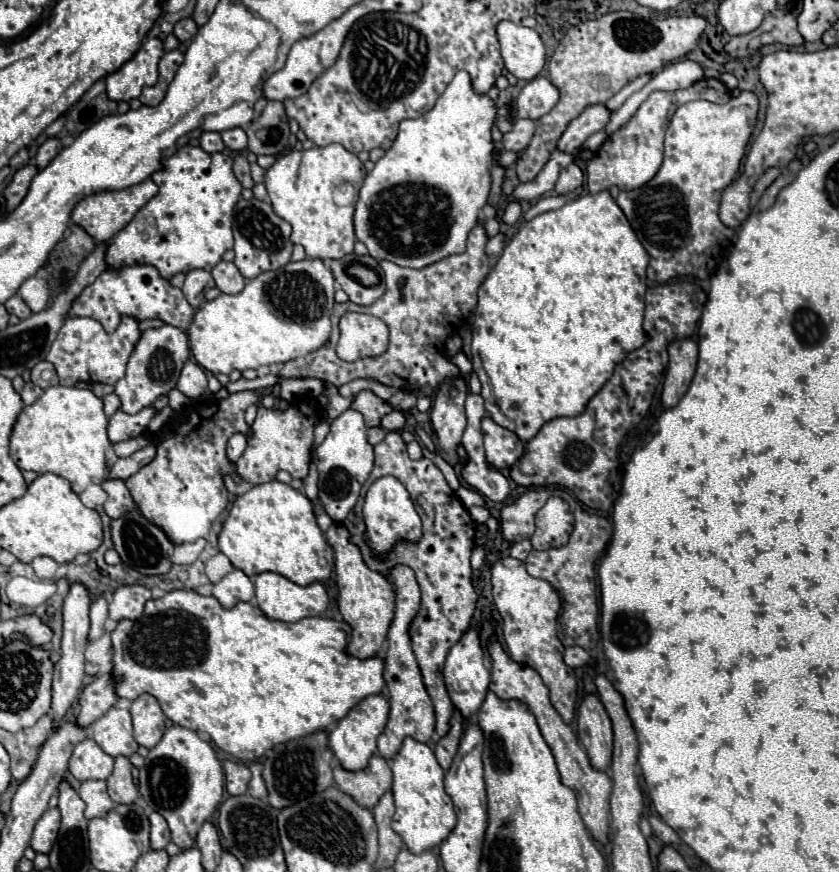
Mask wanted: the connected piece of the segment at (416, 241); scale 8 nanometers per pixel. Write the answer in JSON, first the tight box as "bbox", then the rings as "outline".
{"bbox":[354,71,496,269],"outline":[[[458,71],[456,77],[452,79],[452,83],[446,87],[446,91],[438,97],[436,105],[424,113],[422,117],[418,119],[406,119],[400,123],[400,129],[398,129],[398,135],[392,143],[392,147],[386,151],[386,155],[374,165],[374,169],[366,175],[364,179],[364,185],[360,189],[360,197],[358,197],[358,203],[356,203],[356,213],[354,213],[354,231],[356,231],[356,239],[362,241],[366,247],[368,247],[368,253],[378,259],[378,261],[392,261],[400,267],[412,267],[412,269],[422,269],[422,267],[428,267],[448,255],[454,255],[454,253],[464,253],[466,249],[466,239],[468,239],[468,233],[472,231],[472,227],[476,227],[478,223],[478,213],[480,209],[486,205],[488,201],[488,193],[490,193],[490,165],[494,161],[494,141],[492,141],[492,135],[490,135],[490,129],[492,129],[492,123],[496,119],[496,105],[490,97],[486,95],[476,95],[472,91],[472,85],[470,85],[470,75],[466,71]]]}

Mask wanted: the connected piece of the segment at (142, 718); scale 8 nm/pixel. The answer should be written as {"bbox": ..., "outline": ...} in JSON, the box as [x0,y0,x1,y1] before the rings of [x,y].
{"bbox":[130,695,166,749],"outline":[[[140,695],[130,707],[134,721],[134,739],[138,745],[152,749],[158,745],[166,729],[166,715],[162,713],[158,701],[152,695]]]}

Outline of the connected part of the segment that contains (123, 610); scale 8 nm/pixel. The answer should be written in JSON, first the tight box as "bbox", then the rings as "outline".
{"bbox":[108,585,152,619],"outline":[[[122,585],[118,587],[108,603],[110,619],[138,619],[144,611],[144,603],[152,597],[150,589],[144,585]]]}

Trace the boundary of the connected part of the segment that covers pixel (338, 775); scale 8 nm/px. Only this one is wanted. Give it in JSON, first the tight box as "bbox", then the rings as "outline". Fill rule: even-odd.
{"bbox":[334,755,392,809],"outline":[[[374,755],[366,769],[346,771],[338,761],[334,761],[334,781],[336,787],[354,797],[366,809],[374,809],[378,799],[392,787],[392,769],[384,757]]]}

